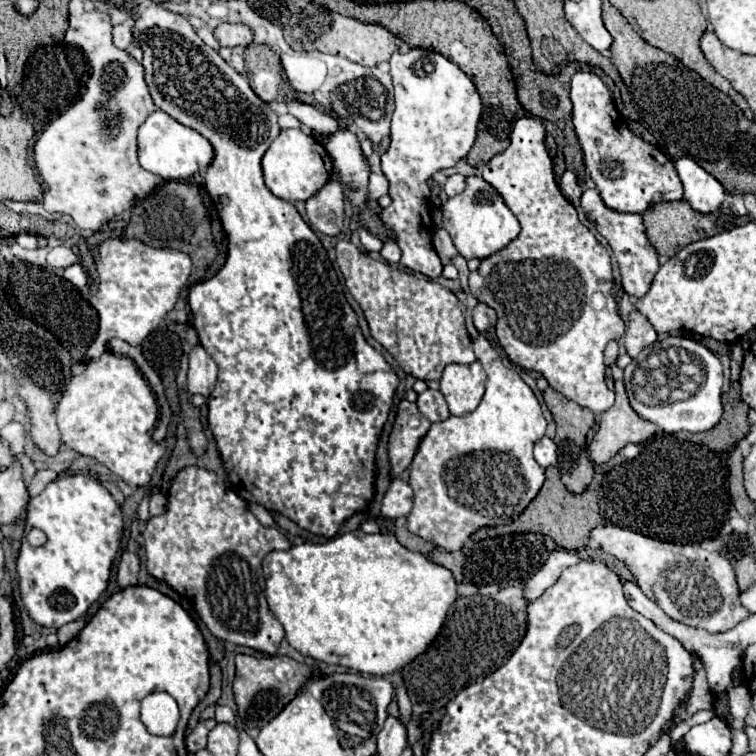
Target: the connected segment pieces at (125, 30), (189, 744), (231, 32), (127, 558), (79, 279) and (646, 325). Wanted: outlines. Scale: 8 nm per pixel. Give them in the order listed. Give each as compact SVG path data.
M118 24L112 30L112 42L120 50L128 50L132 44L132 24Z
M200 720L198 726L186 736L186 748L188 752L198 752L202 748L206 748L206 738L208 732L216 726L216 720Z
M220 24L214 30L214 36L220 46L234 48L234 46L248 46L252 44L252 30L244 24Z
M124 552L118 564L118 586L128 588L138 584L138 572L140 572L138 556L134 552Z
M80 264L68 266L68 268L64 270L64 278L66 278L68 282L72 282L76 288L84 288L84 286L86 286L86 272L84 272L84 268L82 268Z
M632 310L628 316L628 328L626 328L626 350L632 358L636 358L646 346L656 342L656 332L652 330L652 324L648 318L644 318L638 310Z

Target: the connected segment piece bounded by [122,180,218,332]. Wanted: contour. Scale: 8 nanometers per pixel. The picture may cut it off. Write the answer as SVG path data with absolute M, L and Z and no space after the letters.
M168 180L160 186L156 186L154 192L150 192L146 198L140 198L132 210L130 210L130 222L126 224L122 238L136 238L152 248L172 248L178 252L186 252L192 260L192 274L188 278L186 288L180 294L180 302L176 302L174 310L166 316L168 322L168 330L172 332L180 332L180 328L184 324L190 324L190 306L188 306L188 288L190 284L194 284L196 280L200 280L210 262L216 258L218 250L214 246L212 234L210 234L210 218L208 218L208 210L202 202L200 196L200 188L196 184L190 182L178 182L178 180Z

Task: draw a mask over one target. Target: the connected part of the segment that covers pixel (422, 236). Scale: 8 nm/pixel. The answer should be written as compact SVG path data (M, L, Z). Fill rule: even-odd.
M412 48L406 54L392 54L390 58L390 72L392 72L392 84L394 84L394 98L396 98L396 108L392 114L390 122L390 146L382 154L382 172L388 180L388 194L392 198L392 204L382 208L380 220L388 230L394 232L396 244L402 250L400 264L410 268L412 272L422 272L428 278L440 278L442 274L442 262L432 246L432 218L428 210L428 198L430 198L430 188L428 188L428 178L438 172L440 168L450 168L458 160L462 160L468 150L472 148L476 140L476 130L480 122L480 112L482 112L482 100L472 84L472 80L448 58L434 50L422 50L422 48Z

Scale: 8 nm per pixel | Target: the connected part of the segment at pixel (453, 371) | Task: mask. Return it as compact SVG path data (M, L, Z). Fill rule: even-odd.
M480 362L472 364L448 364L440 378L440 392L444 394L450 414L464 416L480 404L484 396L486 374Z

